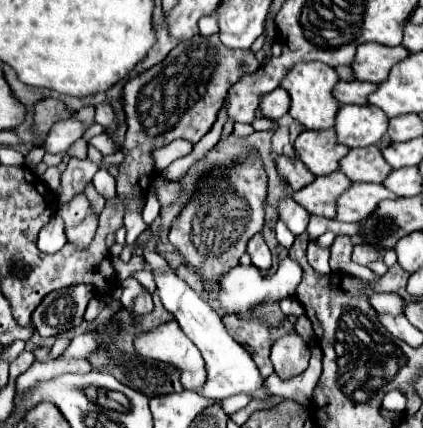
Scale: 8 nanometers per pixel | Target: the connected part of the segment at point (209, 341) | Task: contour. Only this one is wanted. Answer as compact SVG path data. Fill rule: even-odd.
M167 269L165 273L155 273L155 287L163 301L163 305L175 315L183 333L197 345L205 363L207 363L207 393L213 399L225 399L237 393L247 393L255 401L267 403L273 395L265 387L265 379L261 377L251 355L229 335L219 313L203 301L183 279L175 277L175 269ZM213 393L213 395L211 395Z

